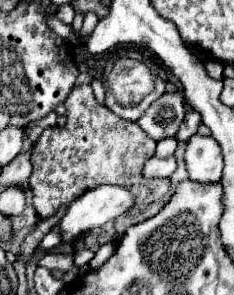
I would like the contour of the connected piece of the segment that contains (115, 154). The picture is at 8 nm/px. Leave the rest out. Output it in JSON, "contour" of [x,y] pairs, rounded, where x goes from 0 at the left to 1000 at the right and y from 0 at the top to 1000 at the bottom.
{"contour":[[[333,288],[291,322],[291,363],[282,363],[282,424],[274,431],[197,431],[188,451],[162,464],[162,478],[137,498],[137,593],[128,593],[128,641],[145,654],[145,708],[171,729],[171,742],[222,736],[256,702],[291,695],[308,675],[342,668],[350,647],[376,647],[385,634],[419,634],[444,620],[487,620],[513,634],[556,641],[573,654],[573,695],[538,729],[590,729],[624,715],[658,681],[684,681],[726,641],[726,607],[624,607],[607,593],[615,553],[658,532],[667,478],[641,471],[581,417],[530,410],[521,397],[487,390],[470,369],[427,356],[402,329],[402,308],[385,288]]]}

